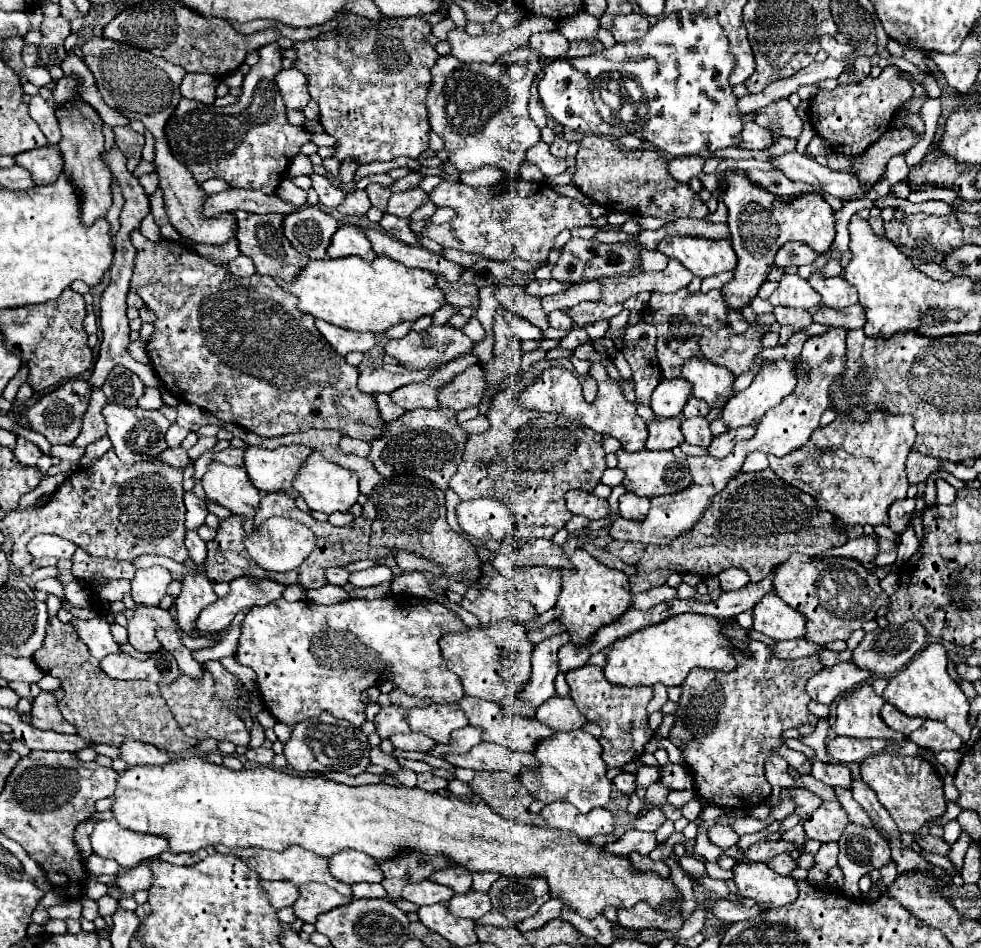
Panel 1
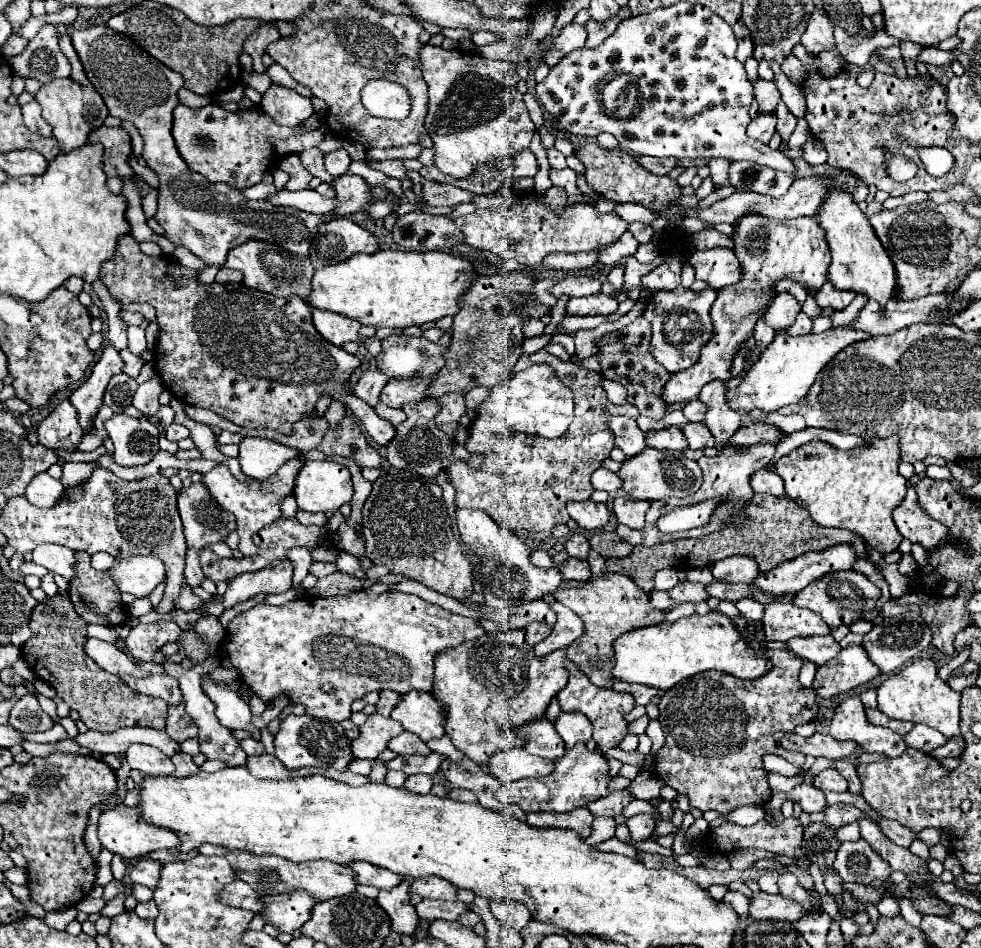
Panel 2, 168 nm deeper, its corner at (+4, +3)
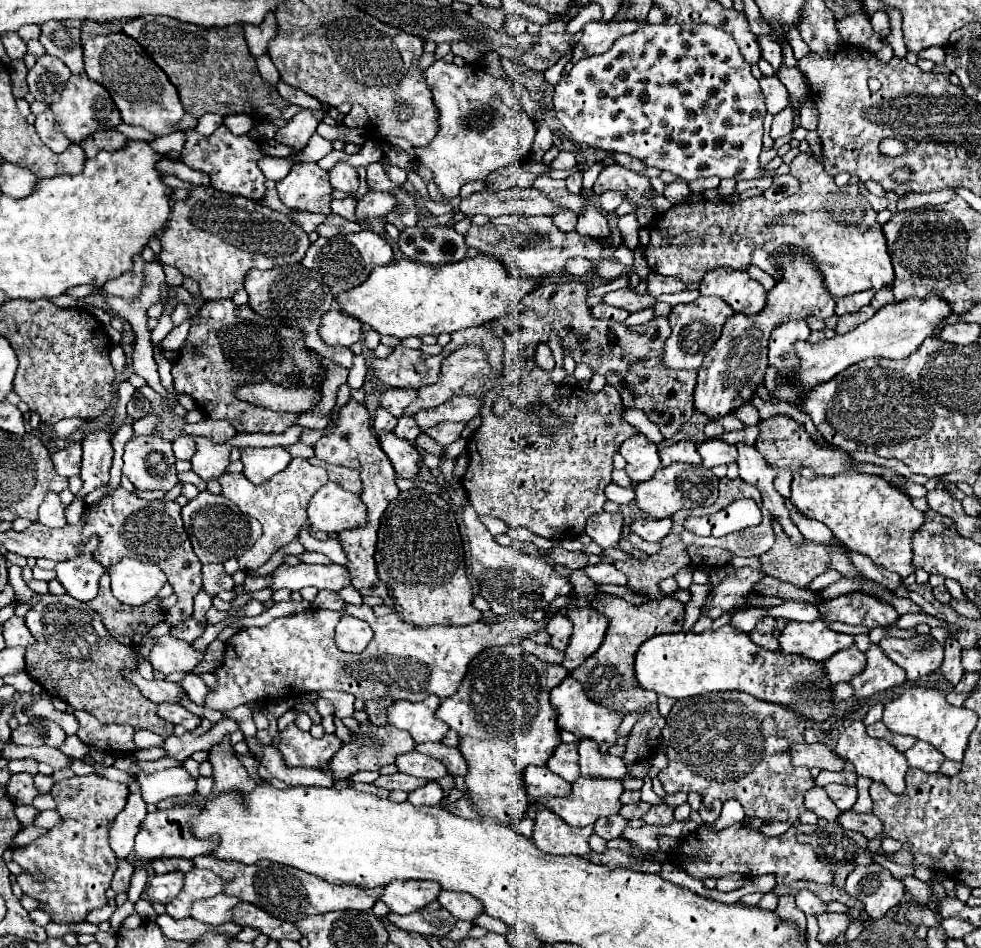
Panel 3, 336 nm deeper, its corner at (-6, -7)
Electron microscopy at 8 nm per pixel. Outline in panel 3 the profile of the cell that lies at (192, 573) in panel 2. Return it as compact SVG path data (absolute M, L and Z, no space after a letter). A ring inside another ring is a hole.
M200 591L194 599L194 613L192 617L200 623L200 625L208 625L206 621L206 611L212 607L212 597L206 591Z

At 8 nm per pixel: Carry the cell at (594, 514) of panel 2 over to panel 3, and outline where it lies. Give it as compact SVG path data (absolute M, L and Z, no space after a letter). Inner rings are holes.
M598 513L588 519L586 535L602 549L616 547L622 535L622 525L624 525L622 513Z

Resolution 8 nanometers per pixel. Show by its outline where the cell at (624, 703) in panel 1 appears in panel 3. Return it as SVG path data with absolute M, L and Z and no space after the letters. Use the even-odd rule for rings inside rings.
M568 675L558 687L554 687L550 691L550 703L552 703L552 707L558 713L556 723L558 723L560 731L570 731L578 739L584 739L584 737L586 739L594 739L602 753L608 753L608 749L616 743L616 739L618 739L616 731L618 731L618 727L622 723L622 715L618 715L618 713L614 713L614 711L610 711L606 707L600 707L598 703L590 701L584 695L584 691L580 689L580 683L574 677Z

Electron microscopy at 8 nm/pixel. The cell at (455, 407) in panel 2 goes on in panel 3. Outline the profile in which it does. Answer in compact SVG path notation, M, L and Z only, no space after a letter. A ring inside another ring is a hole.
M442 423L442 425L434 425L430 429L426 429L424 433L428 437L432 437L436 443L440 445L450 445L452 441L456 441L460 437L460 431L464 429L464 423Z

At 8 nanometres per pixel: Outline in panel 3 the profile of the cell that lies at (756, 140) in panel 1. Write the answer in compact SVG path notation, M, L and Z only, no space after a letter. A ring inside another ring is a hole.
M790 105L786 109L782 109L780 113L776 113L774 115L772 129L770 129L770 137L772 139L778 139L778 137L790 133L792 131L792 117L794 117L794 113L792 113L792 107Z

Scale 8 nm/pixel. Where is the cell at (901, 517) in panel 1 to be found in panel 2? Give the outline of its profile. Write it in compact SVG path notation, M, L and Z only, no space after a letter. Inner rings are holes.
M912 486L908 487L902 505L898 505L892 515L900 535L910 539L912 543L924 545L924 549L928 551L942 543L944 537L948 537L948 529L944 525L924 515L916 501L916 491Z

